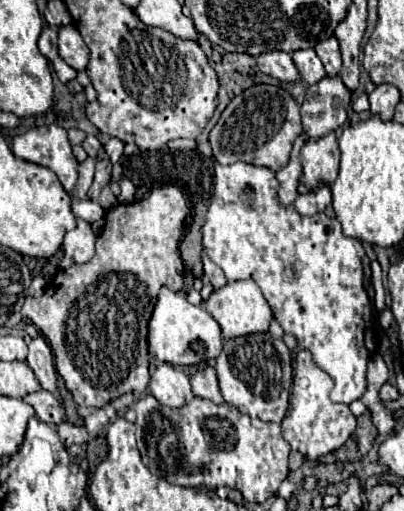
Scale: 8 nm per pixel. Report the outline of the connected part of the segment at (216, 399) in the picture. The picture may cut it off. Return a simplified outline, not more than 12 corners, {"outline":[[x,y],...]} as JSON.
{"outline":[[213,367],[197,369],[191,387],[197,397],[223,403]]}

